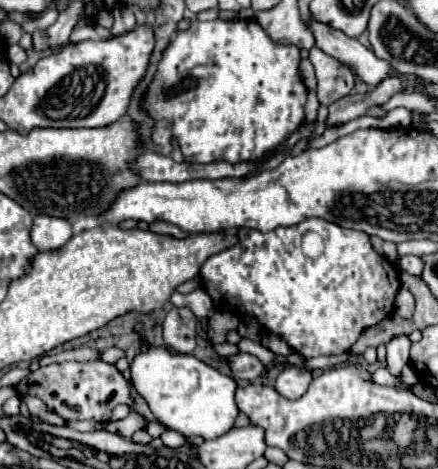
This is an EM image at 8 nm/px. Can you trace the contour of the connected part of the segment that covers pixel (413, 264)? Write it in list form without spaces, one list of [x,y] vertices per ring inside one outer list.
[[[402,255],[398,257],[398,267],[412,273],[412,275],[420,275],[422,273],[422,261],[416,255]]]

